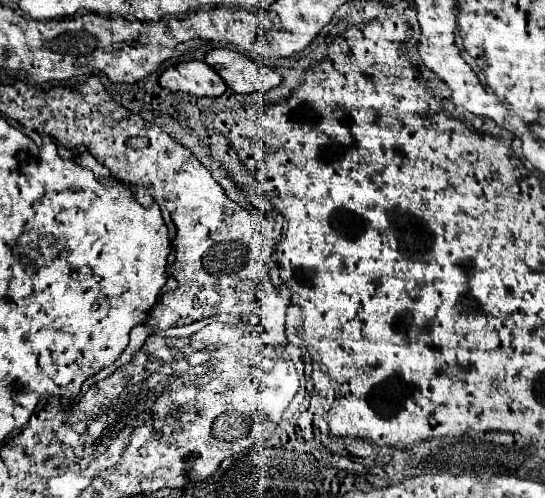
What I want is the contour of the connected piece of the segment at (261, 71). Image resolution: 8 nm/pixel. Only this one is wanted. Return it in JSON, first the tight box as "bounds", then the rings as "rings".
{"bounds":[205,48,281,94],"rings":[[[219,48],[205,56],[205,62],[225,80],[225,84],[239,94],[269,92],[281,84],[281,76],[273,68],[265,68],[237,50]]]}

